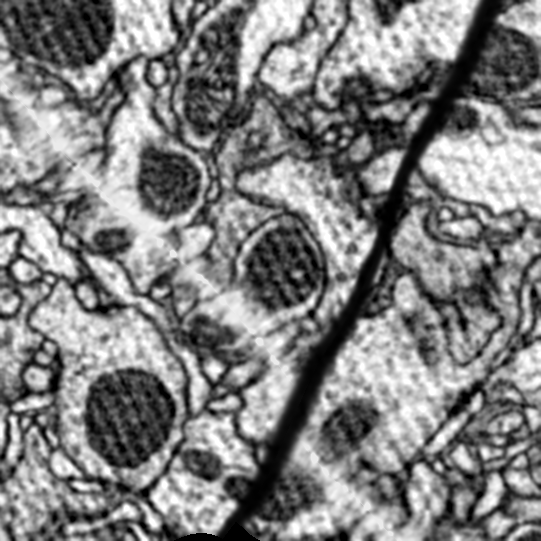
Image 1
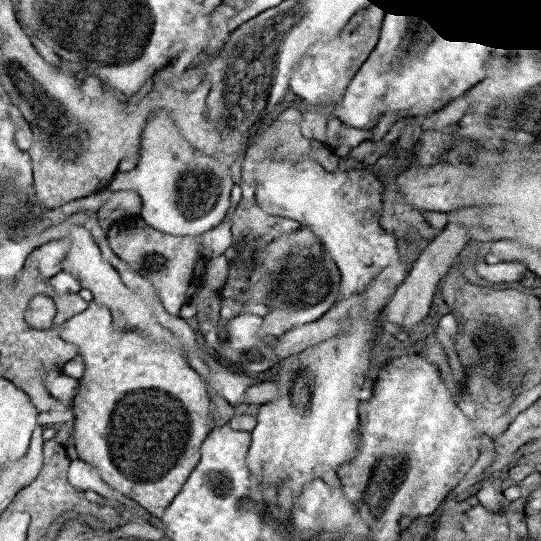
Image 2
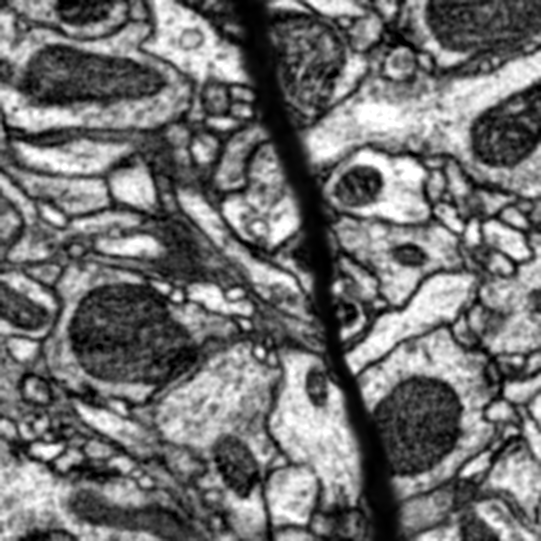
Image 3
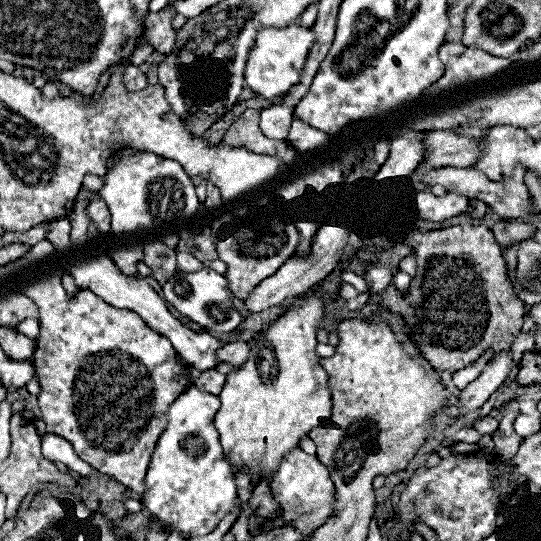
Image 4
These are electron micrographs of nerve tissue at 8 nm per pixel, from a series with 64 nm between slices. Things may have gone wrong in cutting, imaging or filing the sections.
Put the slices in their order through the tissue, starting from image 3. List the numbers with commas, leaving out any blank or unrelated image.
3, 4, 2, 1

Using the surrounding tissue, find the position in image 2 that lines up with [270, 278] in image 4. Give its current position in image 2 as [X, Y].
[311, 323]

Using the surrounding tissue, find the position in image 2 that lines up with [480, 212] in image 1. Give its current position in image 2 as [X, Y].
[530, 257]

